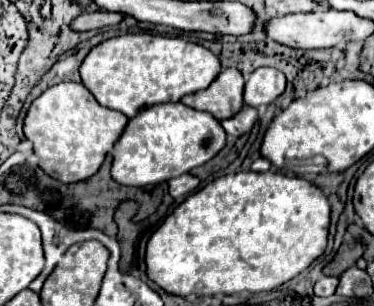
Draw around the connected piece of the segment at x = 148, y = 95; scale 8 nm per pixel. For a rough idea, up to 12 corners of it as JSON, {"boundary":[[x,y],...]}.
{"boundary":[[125,34],[95,46],[83,84],[133,118],[205,90],[199,44]]}

